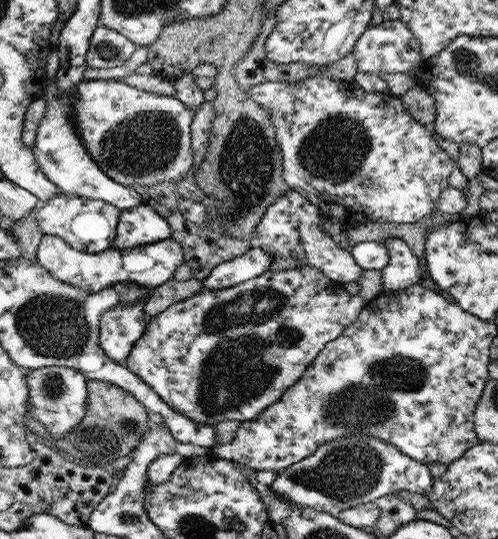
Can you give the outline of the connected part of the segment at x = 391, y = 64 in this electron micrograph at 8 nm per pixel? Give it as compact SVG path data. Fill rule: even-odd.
M386 20L376 27L369 27L357 41L353 53L356 72L376 74L380 77L384 74L414 70L424 60L421 44L415 38L413 31L406 26L406 23L399 20Z

